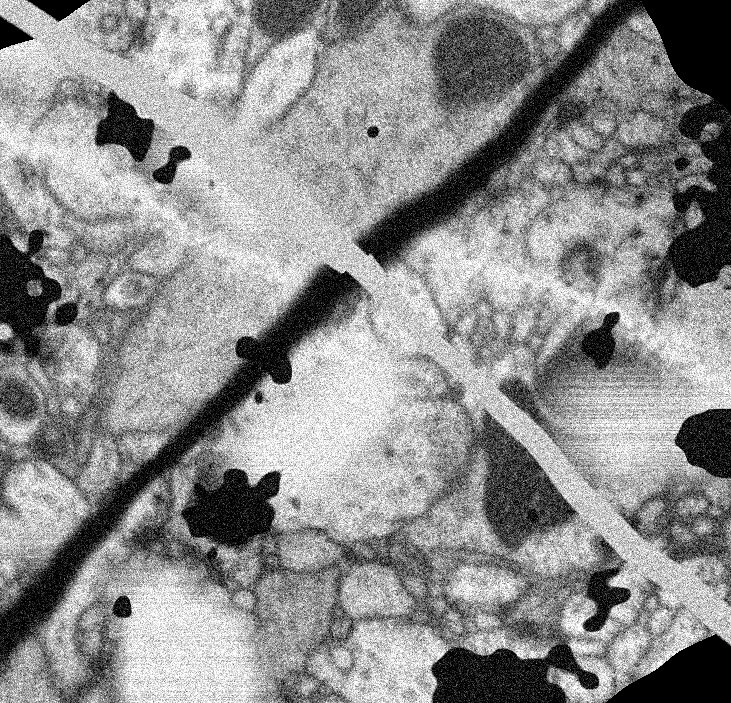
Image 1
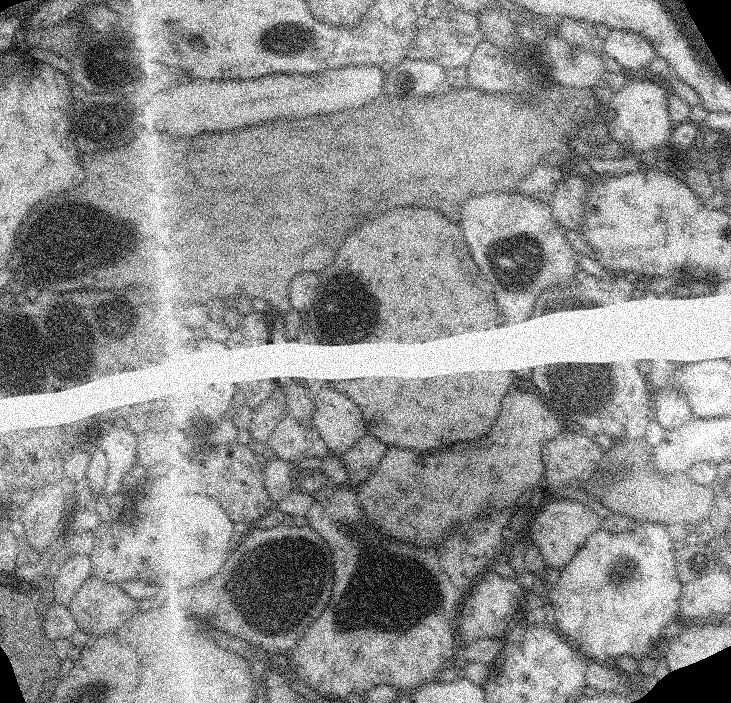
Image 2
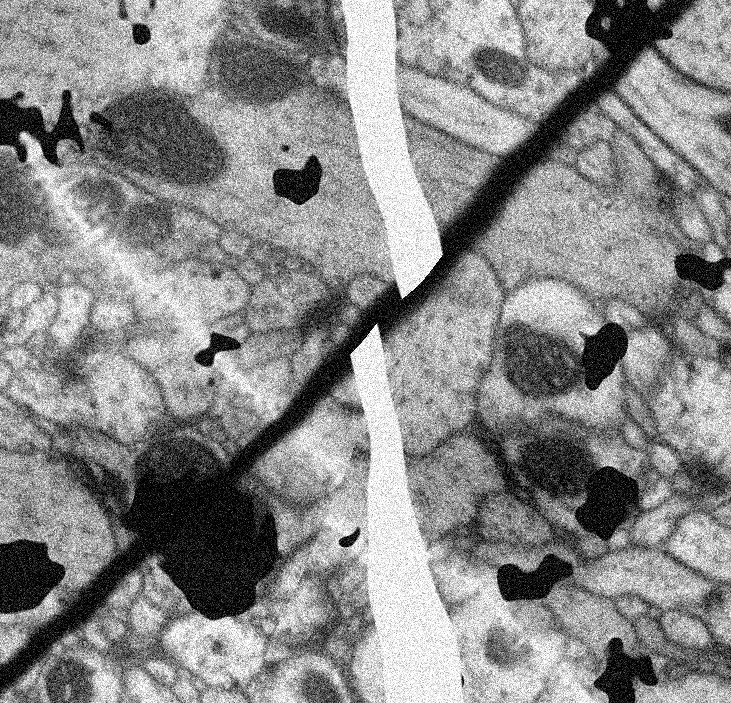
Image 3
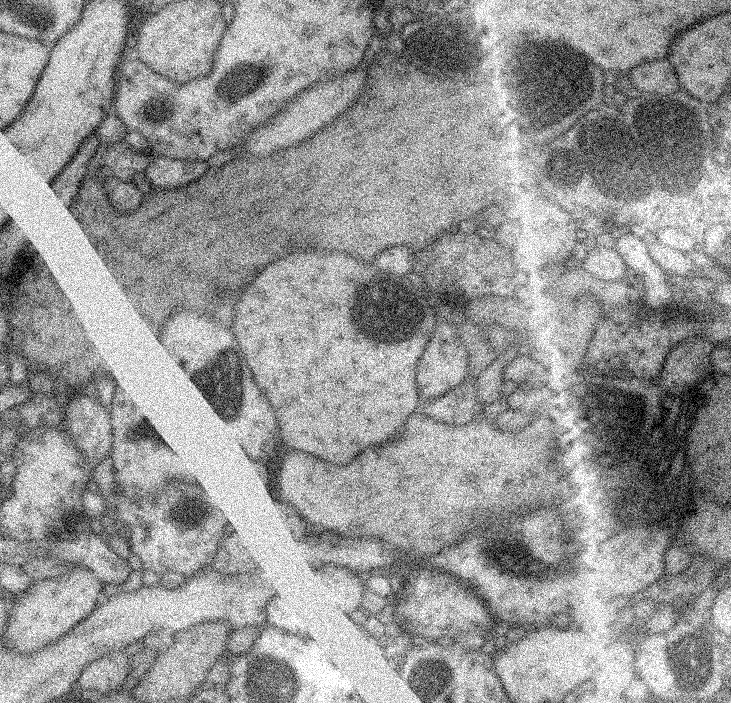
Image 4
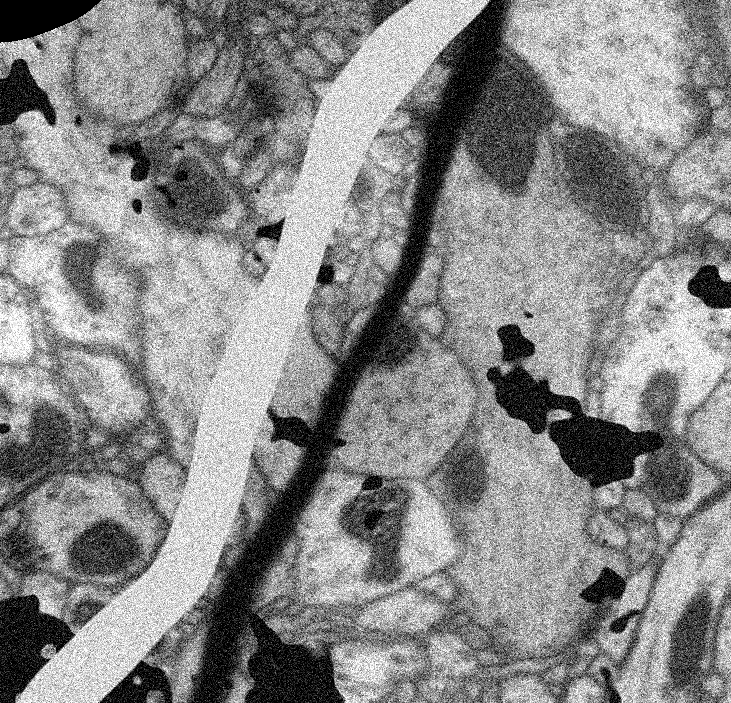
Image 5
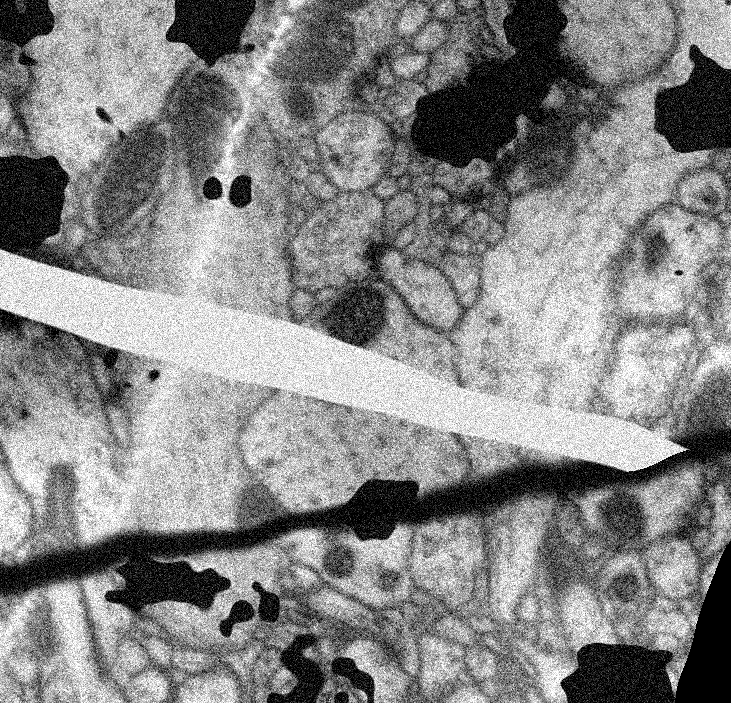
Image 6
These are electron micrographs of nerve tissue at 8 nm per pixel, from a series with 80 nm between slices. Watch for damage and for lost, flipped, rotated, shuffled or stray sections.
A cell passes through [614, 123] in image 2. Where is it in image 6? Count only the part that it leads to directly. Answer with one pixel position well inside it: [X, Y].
[203, 702]

